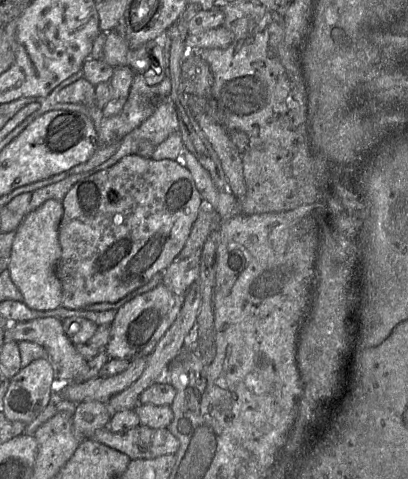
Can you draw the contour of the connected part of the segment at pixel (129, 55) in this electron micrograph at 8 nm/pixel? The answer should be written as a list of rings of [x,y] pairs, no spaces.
[[[117,31],[107,33],[107,39],[104,45],[102,60],[111,67],[129,66],[136,73],[142,75],[149,69],[149,63],[145,60],[135,60],[132,49],[125,37]]]

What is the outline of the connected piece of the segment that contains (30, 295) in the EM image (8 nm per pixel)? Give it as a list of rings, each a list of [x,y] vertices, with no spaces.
[[[47,200],[29,212],[15,232],[7,270],[24,297],[23,303],[31,309],[45,311],[61,306],[62,289],[55,266],[61,254],[58,229],[63,213],[62,201]]]

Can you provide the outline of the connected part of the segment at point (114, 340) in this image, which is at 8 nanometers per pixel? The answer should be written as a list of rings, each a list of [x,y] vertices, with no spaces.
[[[163,283],[154,289],[126,301],[116,312],[105,348],[109,358],[131,361],[147,358],[158,342],[177,319],[183,306],[182,296],[177,296]]]

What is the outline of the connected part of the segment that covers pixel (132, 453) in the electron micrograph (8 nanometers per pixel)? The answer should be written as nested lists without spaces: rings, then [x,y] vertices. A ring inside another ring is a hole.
[[[142,424],[124,432],[113,432],[108,426],[96,430],[90,439],[103,443],[134,459],[154,459],[175,455],[179,441],[168,429],[153,429]]]

